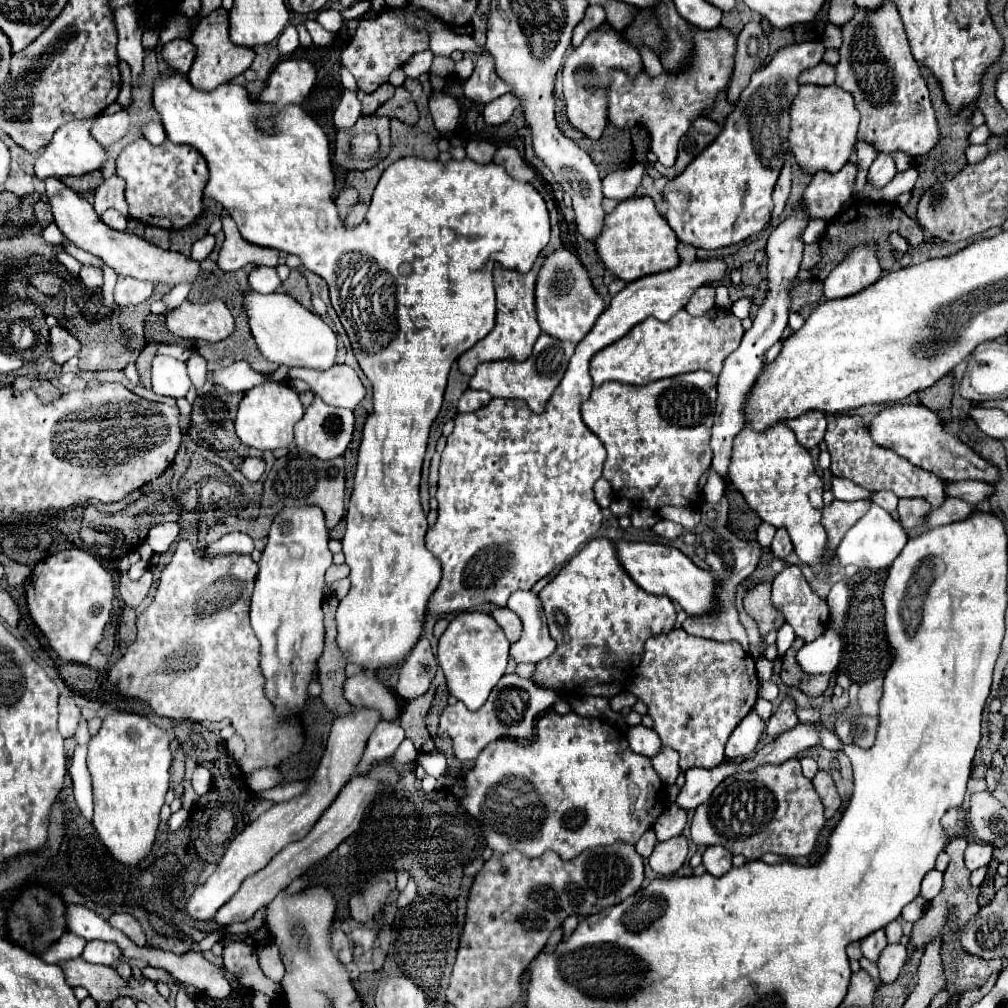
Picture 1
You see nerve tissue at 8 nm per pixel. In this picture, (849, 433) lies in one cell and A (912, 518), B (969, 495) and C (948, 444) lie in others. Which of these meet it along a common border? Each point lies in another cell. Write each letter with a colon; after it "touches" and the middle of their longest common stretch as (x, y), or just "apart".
A: touches (918, 497)
B: touches (943, 490)
C: touches (903, 456)

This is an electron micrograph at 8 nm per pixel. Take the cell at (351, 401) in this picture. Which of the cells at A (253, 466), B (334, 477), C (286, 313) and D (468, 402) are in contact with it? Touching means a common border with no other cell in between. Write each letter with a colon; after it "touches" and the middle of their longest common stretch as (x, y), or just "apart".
A: apart
B: apart
C: touches (314, 368)
D: apart

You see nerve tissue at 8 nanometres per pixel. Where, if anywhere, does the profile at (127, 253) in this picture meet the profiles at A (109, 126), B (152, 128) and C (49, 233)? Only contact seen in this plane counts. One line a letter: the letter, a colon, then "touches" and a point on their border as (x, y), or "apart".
A: apart
B: apart
C: touches (59, 229)

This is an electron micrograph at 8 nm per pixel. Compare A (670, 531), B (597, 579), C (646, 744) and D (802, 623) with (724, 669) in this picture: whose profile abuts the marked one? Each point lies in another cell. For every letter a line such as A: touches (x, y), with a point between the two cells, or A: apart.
A: apart
B: touches (652, 636)
C: touches (658, 736)
D: apart

